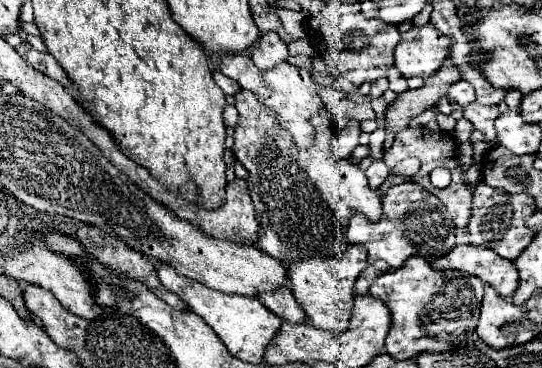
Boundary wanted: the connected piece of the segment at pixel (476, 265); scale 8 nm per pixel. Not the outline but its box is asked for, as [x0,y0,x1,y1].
[432,246,518,298]

